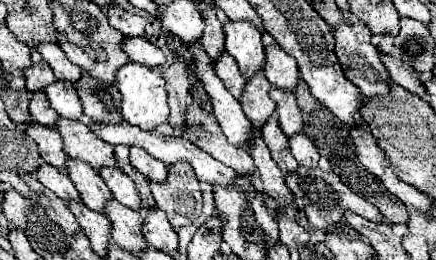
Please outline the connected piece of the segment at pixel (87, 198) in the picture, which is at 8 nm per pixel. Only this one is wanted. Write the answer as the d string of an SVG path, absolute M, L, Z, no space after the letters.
M67 157L65 167L69 179L79 191L81 201L95 211L103 211L103 203L107 203L107 199L113 199L113 195L107 191L107 185L99 177L99 173L85 161L73 157Z

